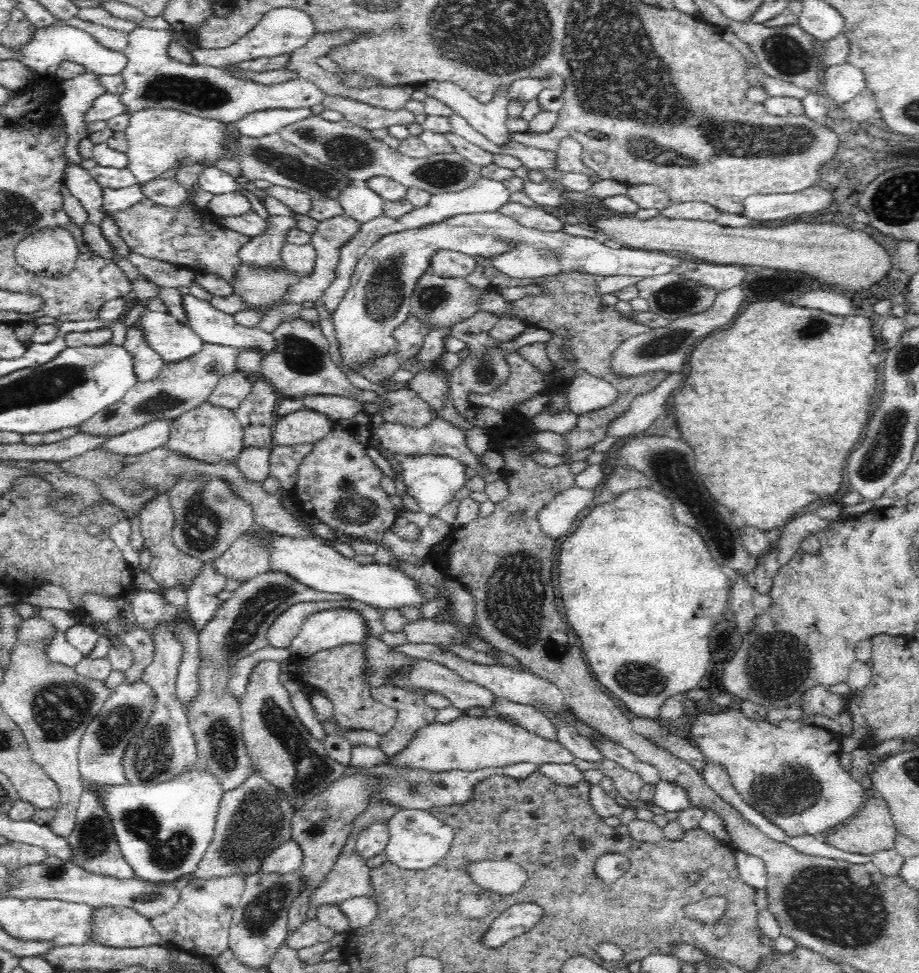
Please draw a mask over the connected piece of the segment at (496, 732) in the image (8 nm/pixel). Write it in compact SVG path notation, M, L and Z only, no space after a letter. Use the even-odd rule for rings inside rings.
M463 713L458 720L448 724L422 726L416 737L396 757L388 758L393 766L426 770L427 772L468 772L484 768L513 766L522 762L533 764L572 764L576 757L560 742L550 741L526 730L523 726L506 722L500 717L468 716Z

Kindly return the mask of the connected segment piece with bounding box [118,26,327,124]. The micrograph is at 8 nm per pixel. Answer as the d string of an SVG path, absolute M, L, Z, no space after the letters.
M139 26L128 34L125 48L127 67L121 72L124 92L118 95L128 112L143 108L175 108L202 118L234 124L251 112L270 109L311 109L327 95L309 80L302 77L288 81L264 85L252 80L235 77L224 68L204 65L186 65L184 60L171 58L168 53L170 42L178 37L179 42L190 51L198 44L188 42L184 37L164 28L154 29Z

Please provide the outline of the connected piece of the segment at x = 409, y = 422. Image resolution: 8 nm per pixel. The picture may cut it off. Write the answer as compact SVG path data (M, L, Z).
M407 386L402 390L387 391L383 398L387 401L387 408L381 411L384 422L400 423L412 427L430 424L431 407Z

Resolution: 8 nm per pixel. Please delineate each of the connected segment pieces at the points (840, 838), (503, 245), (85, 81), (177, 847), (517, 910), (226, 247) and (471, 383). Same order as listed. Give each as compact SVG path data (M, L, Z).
M870 797L866 801L864 808L860 808L834 833L827 834L825 841L830 846L845 850L846 852L872 855L879 850L894 849L897 833L887 803L883 799L878 800L876 797Z
M500 211L456 215L422 228L388 234L373 244L357 262L351 286L332 314L342 360L353 372L360 372L360 366L370 360L396 352L398 342L393 333L407 320L416 284L423 275L432 272L432 260L438 250L467 254L482 266L500 254L512 252L516 258L514 262L502 260L502 272L520 280L574 272L644 279L669 274L690 260L689 257L674 258L657 250L628 246L612 249L593 238L528 228Z
M86 72L72 79L62 80L60 90L58 110L68 133L65 155L69 162L80 165L83 158L78 151L78 142L89 136L86 131L86 112L94 106L96 96L102 96L106 88L100 84L97 74Z
M204 766L200 771L180 774L180 777L152 788L128 783L124 786L98 786L96 791L112 821L113 832L117 836L121 853L138 879L154 885L170 885L196 873L202 856L206 854L214 838L216 820L225 793L216 777L208 773Z
M516 903L508 907L500 918L484 933L483 944L487 948L500 948L506 942L528 932L543 917L543 908L536 903Z
M144 197L138 204L116 211L113 219L120 236L131 250L147 258L156 258L194 271L216 274L224 281L234 281L241 266L238 252L251 237L214 221L209 208L198 209L188 197L179 207L163 206Z
M480 311L472 317L450 327L452 332L445 337L458 338L468 348L467 356L461 360L460 366L450 372L449 378L451 400L456 409L464 416L465 411L469 409L469 397L471 395L490 395L499 390L498 388L502 384L506 384L506 380L510 378L510 365L506 361L506 352L498 347L500 342L490 336L490 330L499 322L500 316L490 311Z

